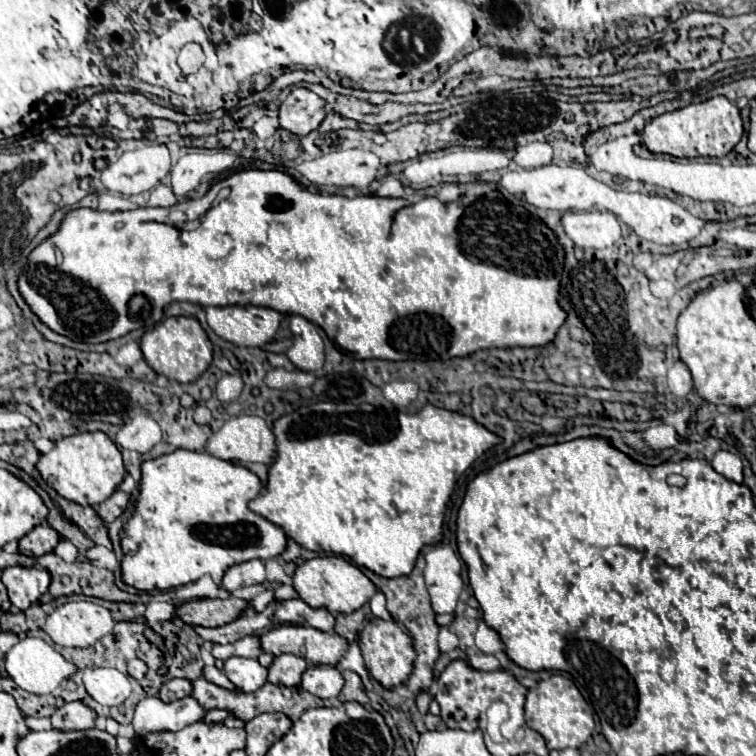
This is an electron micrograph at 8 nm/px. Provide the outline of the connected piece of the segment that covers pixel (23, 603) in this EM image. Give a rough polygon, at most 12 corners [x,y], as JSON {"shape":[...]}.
{"shape":[[42,566],[2,570],[12,606],[42,598],[52,576]]}

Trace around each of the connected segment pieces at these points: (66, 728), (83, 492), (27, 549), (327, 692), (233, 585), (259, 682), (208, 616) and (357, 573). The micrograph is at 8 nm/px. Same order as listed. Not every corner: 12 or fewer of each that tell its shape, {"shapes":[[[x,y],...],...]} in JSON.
{"shapes":[[[70,702],[52,716],[52,728],[62,732],[94,726],[94,710]],[[104,432],[58,440],[38,470],[82,506],[110,498],[126,476]],[[36,526],[20,540],[26,556],[44,556],[56,548],[60,534]],[[308,666],[300,686],[318,698],[340,694],[332,666]],[[262,560],[232,566],[222,580],[228,592],[264,584]],[[234,656],[224,674],[242,692],[264,686],[268,670],[258,660]],[[194,600],[178,606],[190,626],[222,626],[240,618],[248,600]],[[340,556],[306,560],[294,590],[334,614],[362,608],[378,588]]]}

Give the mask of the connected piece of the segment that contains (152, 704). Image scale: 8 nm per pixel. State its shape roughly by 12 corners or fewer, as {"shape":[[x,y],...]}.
{"shape":[[144,698],[134,712],[134,746],[150,732],[178,732],[206,712],[194,698]]}

